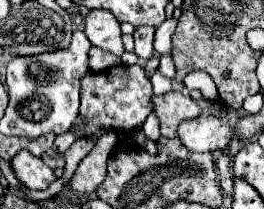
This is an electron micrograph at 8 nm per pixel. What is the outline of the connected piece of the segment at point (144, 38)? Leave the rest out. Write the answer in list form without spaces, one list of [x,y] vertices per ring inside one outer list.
[[[140,27],[134,31],[134,41],[136,41],[136,55],[142,59],[150,59],[154,55],[154,27]]]

